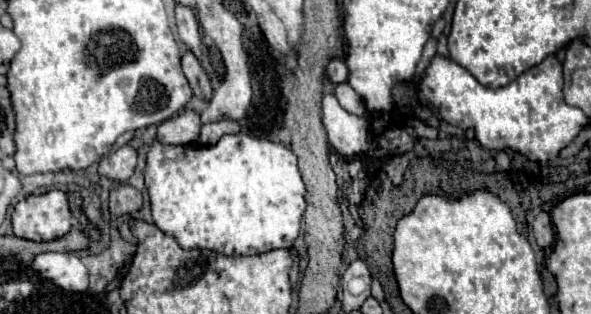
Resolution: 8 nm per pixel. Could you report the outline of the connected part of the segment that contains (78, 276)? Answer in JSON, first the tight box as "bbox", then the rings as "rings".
{"bbox":[34,252,88,292],"rings":[[[70,252],[66,254],[40,254],[34,258],[34,270],[56,286],[70,292],[84,292],[88,288],[88,270],[82,260]]]}

